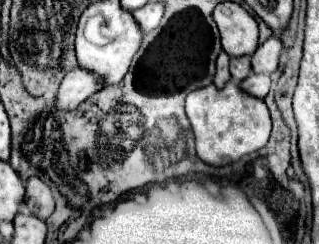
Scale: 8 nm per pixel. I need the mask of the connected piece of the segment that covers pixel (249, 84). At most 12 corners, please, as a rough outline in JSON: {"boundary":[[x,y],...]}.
{"boundary":[[249,74],[239,86],[255,98],[265,98],[267,74]]}

